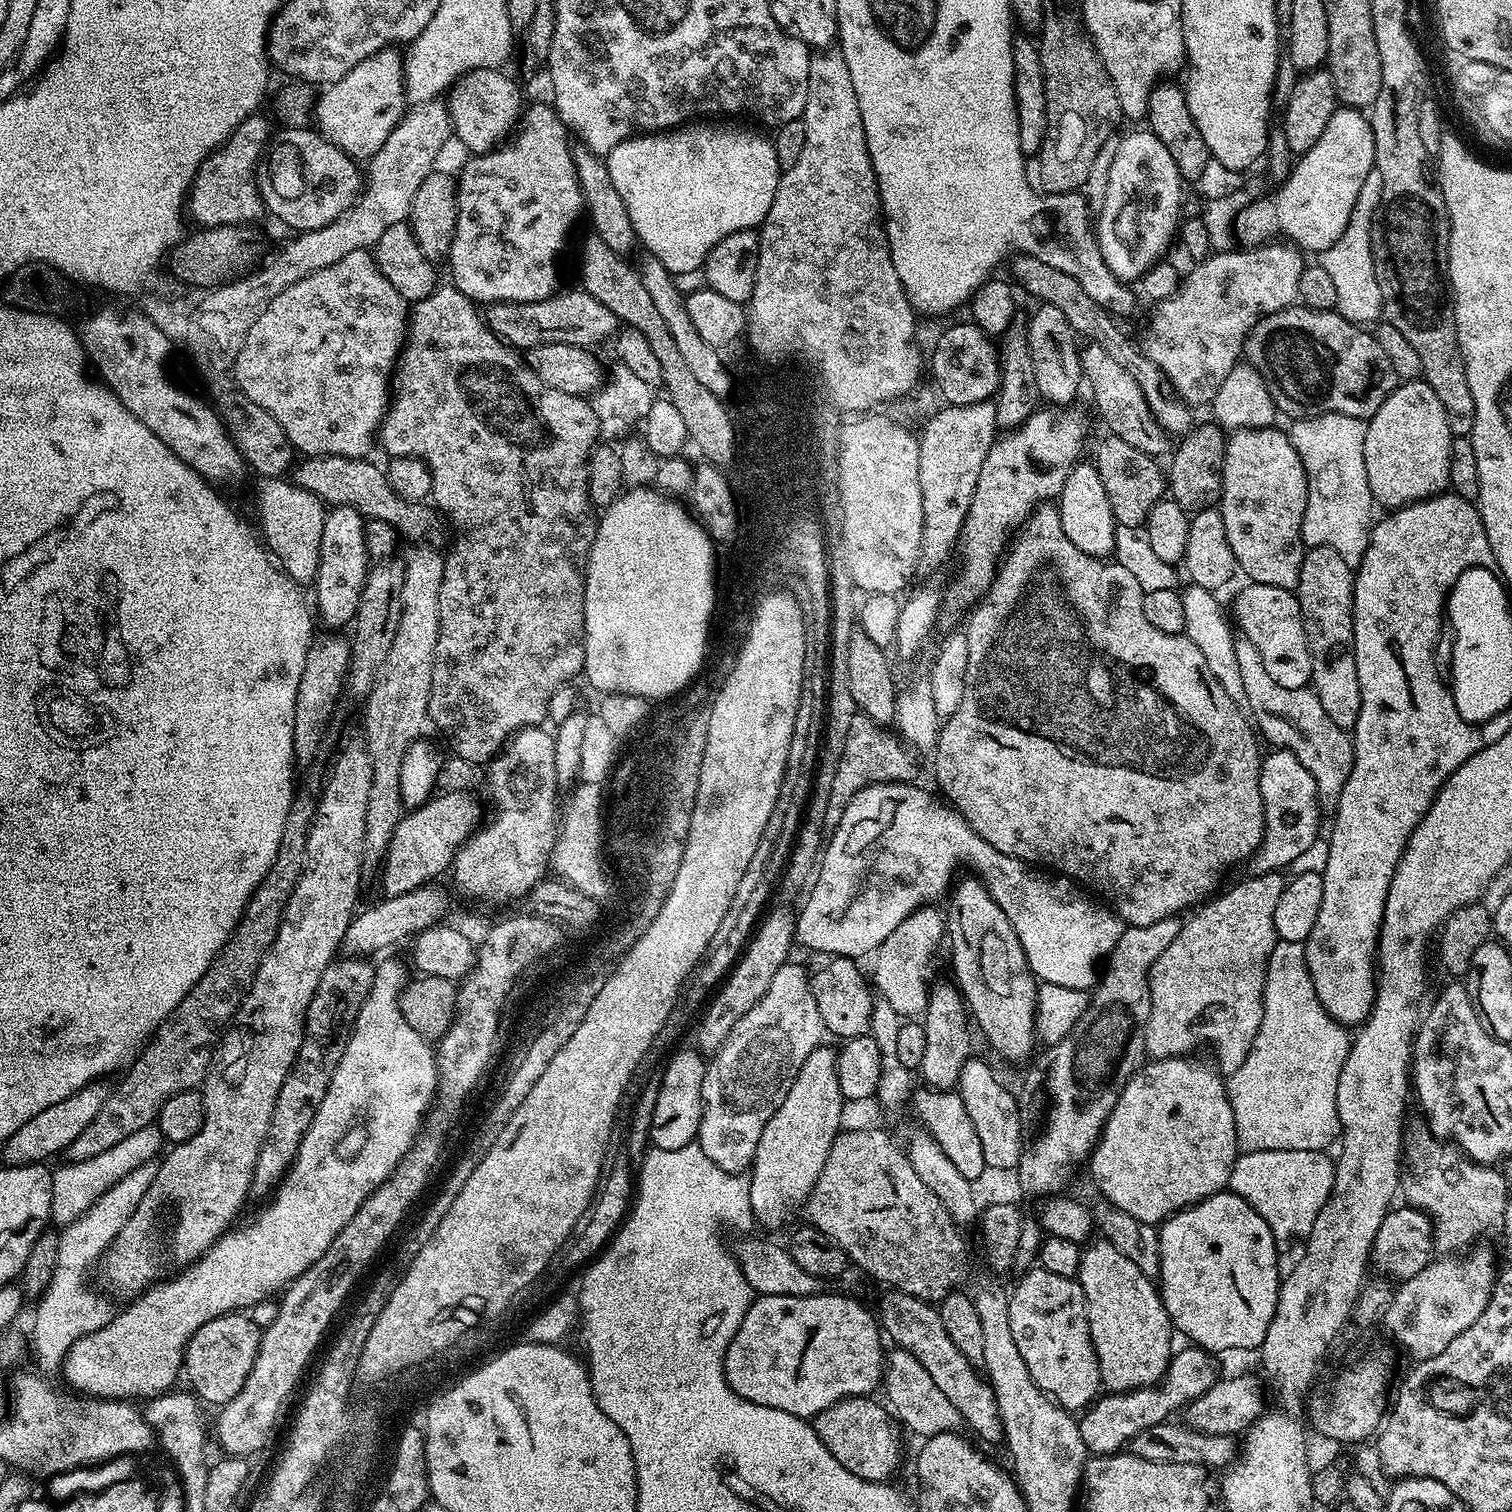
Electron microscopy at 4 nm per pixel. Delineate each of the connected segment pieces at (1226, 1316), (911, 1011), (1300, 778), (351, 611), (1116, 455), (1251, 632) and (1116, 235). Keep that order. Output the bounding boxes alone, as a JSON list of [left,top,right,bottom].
[[1158,1190,1282,1354],[870,906,946,1018],[1246,750,1321,876],[314,505,370,628],[1094,434,1166,528],[1232,582,1312,690],[1094,130,1182,282]]

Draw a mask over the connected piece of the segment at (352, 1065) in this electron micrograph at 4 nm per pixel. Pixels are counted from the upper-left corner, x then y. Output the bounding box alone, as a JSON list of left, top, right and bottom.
[62,960,438,1402]

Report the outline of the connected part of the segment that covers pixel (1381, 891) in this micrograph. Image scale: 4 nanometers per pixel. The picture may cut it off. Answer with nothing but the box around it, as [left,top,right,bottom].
[1303,494,1496,1026]

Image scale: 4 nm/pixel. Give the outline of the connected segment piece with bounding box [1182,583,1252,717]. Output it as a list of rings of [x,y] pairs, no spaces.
[[[1189,583],[1187,587],[1182,592],[1182,610],[1186,614],[1183,635],[1188,636],[1194,646],[1198,646],[1202,658],[1206,658],[1206,667],[1214,674],[1214,678],[1218,678],[1218,682],[1222,682],[1222,690],[1230,694],[1230,702],[1238,706],[1242,715],[1251,717],[1250,698],[1246,698],[1246,686],[1242,686],[1242,673],[1238,670],[1238,657],[1234,654],[1237,637],[1229,619],[1227,622],[1220,610],[1220,604],[1216,601],[1217,593],[1211,588],[1203,588],[1194,583]]]

